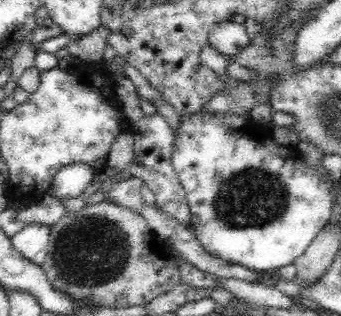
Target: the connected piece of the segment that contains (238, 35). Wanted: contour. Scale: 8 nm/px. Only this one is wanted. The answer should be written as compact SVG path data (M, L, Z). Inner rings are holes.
M231 20L214 25L208 36L208 44L224 55L233 56L250 45L251 40L246 34L244 24Z

